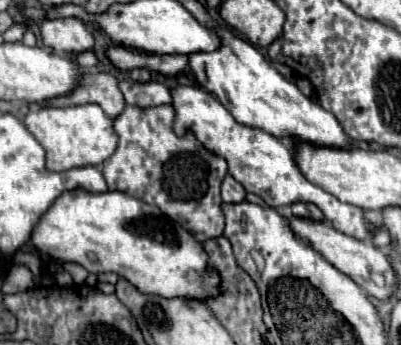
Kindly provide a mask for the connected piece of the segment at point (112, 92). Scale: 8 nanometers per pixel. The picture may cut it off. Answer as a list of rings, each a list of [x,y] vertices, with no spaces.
[[[91,72],[83,76],[81,86],[77,86],[73,94],[65,98],[55,98],[47,104],[49,106],[73,106],[73,104],[85,104],[85,102],[99,104],[111,118],[115,118],[125,108],[125,100],[117,86],[117,78],[111,74],[91,74]]]

